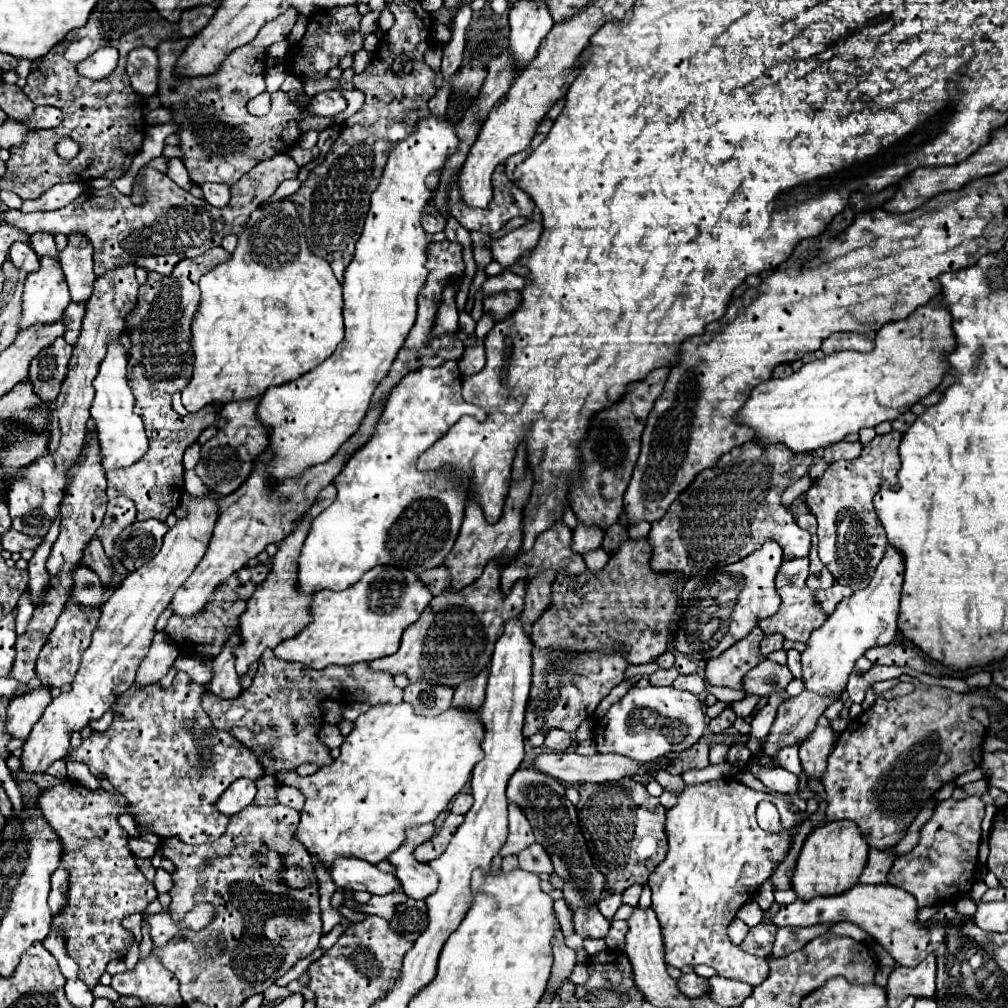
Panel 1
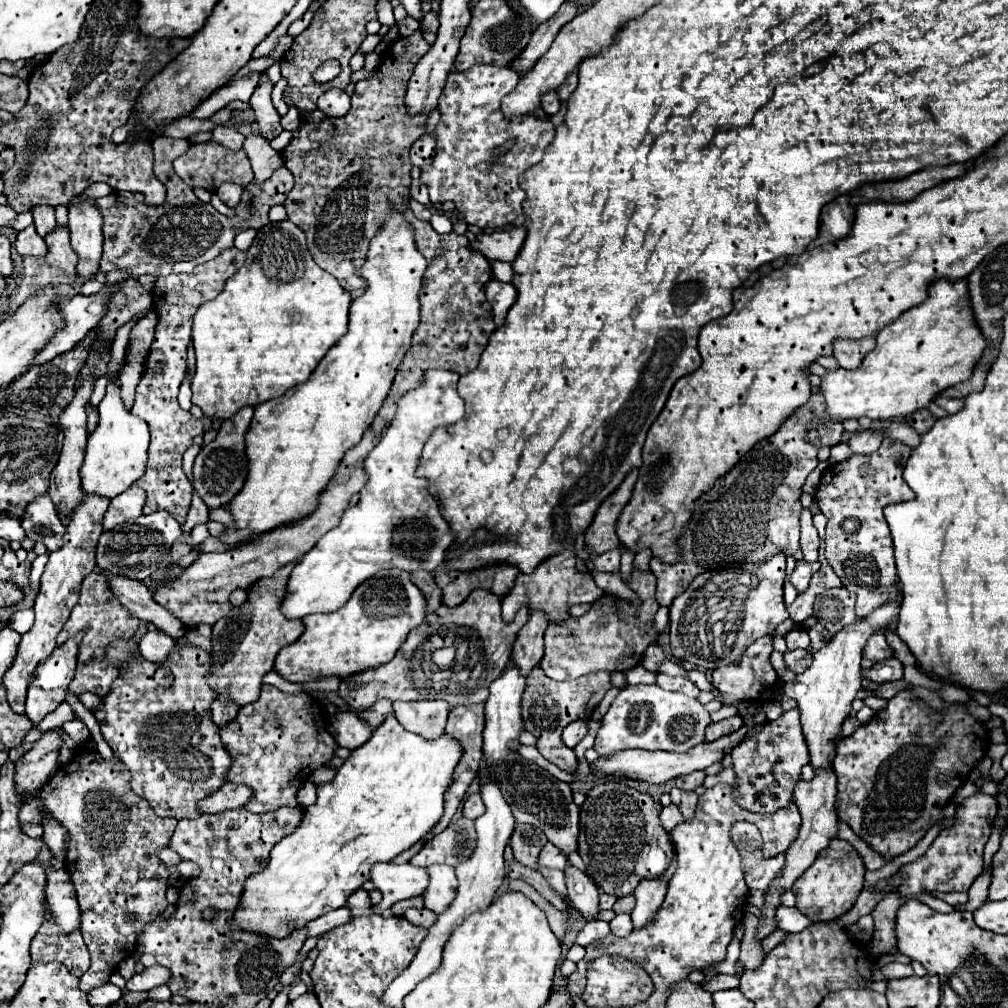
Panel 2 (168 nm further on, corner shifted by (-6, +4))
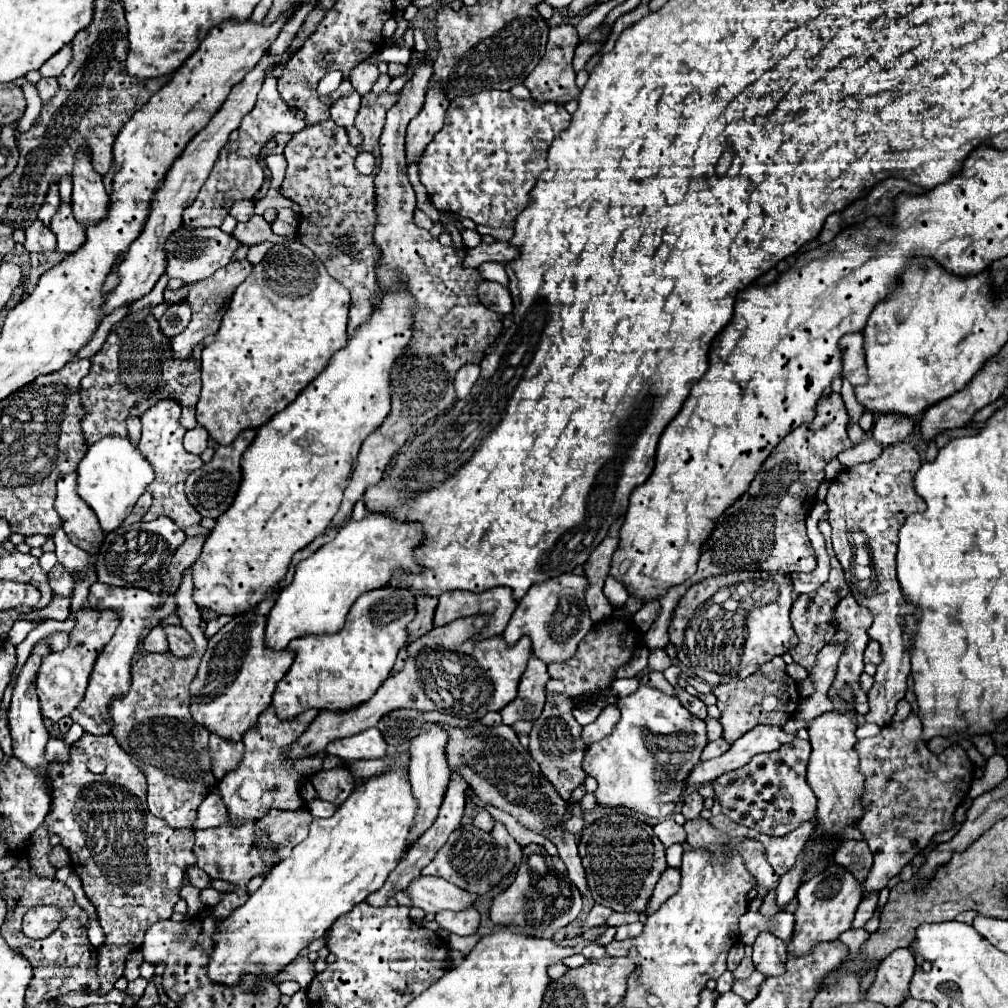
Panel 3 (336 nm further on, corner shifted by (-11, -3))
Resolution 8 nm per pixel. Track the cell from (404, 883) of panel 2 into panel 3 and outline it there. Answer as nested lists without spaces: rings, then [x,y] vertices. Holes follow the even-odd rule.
[[[418,876],[406,890],[414,906],[422,908],[424,912],[442,912],[442,910],[454,910],[460,912],[464,908],[474,906],[476,896],[460,890],[458,886],[442,880],[442,878],[424,878]]]

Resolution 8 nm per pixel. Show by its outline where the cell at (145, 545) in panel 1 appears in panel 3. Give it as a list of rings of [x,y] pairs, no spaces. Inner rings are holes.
[[[160,516],[152,522],[138,522],[128,532],[124,532],[124,526],[120,526],[118,530],[104,536],[104,542],[98,550],[98,580],[110,586],[148,588],[150,584],[162,580],[162,574],[158,572],[166,572],[172,554],[184,542],[184,538],[186,534],[166,516]]]

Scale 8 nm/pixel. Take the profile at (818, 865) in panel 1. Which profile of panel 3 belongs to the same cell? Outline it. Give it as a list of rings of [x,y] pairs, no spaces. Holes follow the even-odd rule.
[[[832,864],[826,872],[814,876],[810,882],[804,882],[800,886],[800,890],[796,892],[798,898],[798,908],[794,912],[796,916],[796,926],[794,926],[794,934],[786,946],[788,954],[810,954],[814,944],[820,942],[828,942],[828,940],[838,940],[838,936],[842,932],[846,932],[852,924],[854,912],[860,904],[860,882],[846,872],[844,868]]]

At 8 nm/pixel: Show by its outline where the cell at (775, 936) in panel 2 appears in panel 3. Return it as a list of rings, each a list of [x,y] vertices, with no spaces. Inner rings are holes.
[[[754,972],[750,978],[734,982],[734,988],[732,988],[732,992],[734,992],[734,994],[738,994],[740,998],[744,998],[746,1002],[752,1002],[752,1000],[756,998],[758,990],[760,990],[760,984],[762,984],[764,980],[766,980],[766,976],[764,976],[764,974],[758,974],[758,972]]]

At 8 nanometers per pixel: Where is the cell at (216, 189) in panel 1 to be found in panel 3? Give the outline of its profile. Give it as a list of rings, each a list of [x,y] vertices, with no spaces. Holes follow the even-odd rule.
[[[240,200],[232,206],[230,216],[234,216],[238,222],[246,222],[254,216],[254,202],[252,200]]]

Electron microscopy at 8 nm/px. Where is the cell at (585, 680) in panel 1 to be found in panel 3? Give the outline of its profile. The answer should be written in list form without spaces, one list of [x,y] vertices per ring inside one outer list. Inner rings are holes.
[[[546,694],[544,712],[534,722],[534,728],[530,732],[530,746],[528,746],[532,758],[538,762],[540,770],[542,770],[544,778],[548,778],[548,782],[552,782],[552,786],[556,786],[556,792],[560,792],[560,798],[564,798],[564,800],[568,800],[570,794],[574,792],[574,788],[582,786],[586,780],[586,774],[580,766],[586,744],[580,738],[582,726],[574,720],[572,708],[574,708],[574,704],[568,696]]]

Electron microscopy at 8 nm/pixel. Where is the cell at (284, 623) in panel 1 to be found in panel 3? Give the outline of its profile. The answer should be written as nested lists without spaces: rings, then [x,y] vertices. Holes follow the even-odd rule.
[[[270,594],[268,600],[256,606],[256,610],[232,618],[218,634],[208,640],[198,674],[190,684],[192,718],[210,734],[228,738],[230,742],[242,740],[242,736],[252,726],[256,726],[258,716],[272,702],[276,684],[280,678],[284,678],[294,660],[292,652],[274,652],[264,644],[264,626],[276,596],[278,594]]]

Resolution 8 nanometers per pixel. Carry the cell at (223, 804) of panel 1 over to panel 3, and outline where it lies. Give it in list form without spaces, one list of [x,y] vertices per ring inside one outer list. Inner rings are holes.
[[[208,794],[204,798],[204,802],[198,808],[198,816],[194,820],[194,828],[196,830],[206,830],[206,828],[214,828],[220,826],[228,820],[228,810],[222,802],[222,798],[218,794]]]

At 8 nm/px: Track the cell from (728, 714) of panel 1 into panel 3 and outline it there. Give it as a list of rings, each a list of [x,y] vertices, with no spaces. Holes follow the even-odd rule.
[[[718,738],[718,740],[714,740],[714,742],[708,742],[706,748],[702,750],[700,760],[710,760],[710,758],[716,758],[716,756],[722,756],[728,748],[730,748],[730,746],[728,746],[728,742],[726,742],[724,738]]]

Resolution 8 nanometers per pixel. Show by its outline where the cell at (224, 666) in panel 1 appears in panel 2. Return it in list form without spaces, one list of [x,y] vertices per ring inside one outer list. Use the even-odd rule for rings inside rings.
[[[221,695],[221,697],[219,697],[219,699],[215,699],[215,701],[213,701],[213,705],[211,705],[213,721],[215,721],[219,727],[221,727],[221,725],[225,725],[227,721],[235,719],[237,711],[239,711],[239,705],[237,705],[237,703],[231,703],[231,701],[227,699],[227,695]]]

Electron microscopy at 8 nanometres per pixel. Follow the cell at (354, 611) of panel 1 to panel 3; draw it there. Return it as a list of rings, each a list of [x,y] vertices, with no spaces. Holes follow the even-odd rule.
[[[378,588],[362,594],[348,612],[346,624],[338,634],[304,636],[288,644],[294,652],[294,664],[280,680],[272,708],[280,720],[292,720],[304,710],[352,710],[352,706],[366,702],[376,694],[388,678],[398,650],[406,644],[406,624],[416,614],[416,598],[404,588]]]

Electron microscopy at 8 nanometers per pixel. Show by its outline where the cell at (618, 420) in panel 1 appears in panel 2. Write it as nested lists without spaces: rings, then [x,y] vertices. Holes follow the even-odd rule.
[[[629,471],[629,475],[623,479],[623,483],[599,505],[595,519],[591,521],[589,529],[585,531],[585,543],[595,551],[603,553],[609,549],[619,547],[619,537],[617,537],[617,519],[631,499],[633,485],[637,481],[637,471]]]

